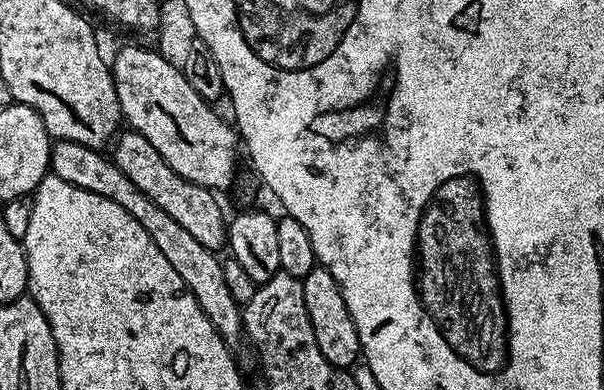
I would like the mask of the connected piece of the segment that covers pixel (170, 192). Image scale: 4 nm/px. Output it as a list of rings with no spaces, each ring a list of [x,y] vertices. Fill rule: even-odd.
[[[124,129],[114,139],[114,146],[113,160],[117,168],[121,168],[121,172],[125,172],[125,176],[129,176],[129,180],[133,180],[133,184],[137,184],[137,188],[141,188],[141,192],[145,192],[145,196],[149,196],[153,204],[157,204],[157,208],[169,212],[169,216],[173,216],[173,220],[177,220],[177,224],[181,224],[181,228],[186,228],[200,244],[205,244],[205,248],[219,252],[227,246],[228,219],[223,218],[223,210],[215,199],[218,197],[212,191],[173,172],[173,168],[169,168],[161,152],[157,152],[157,148],[153,148],[153,144],[145,140],[145,136],[133,129]]]

